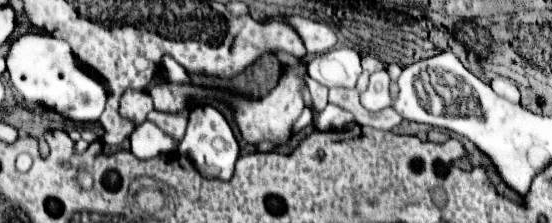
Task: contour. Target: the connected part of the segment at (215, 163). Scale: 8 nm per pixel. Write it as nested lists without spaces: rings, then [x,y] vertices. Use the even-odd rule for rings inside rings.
[[[200,106],[190,114],[190,122],[186,128],[186,136],[180,142],[178,154],[184,154],[192,160],[196,170],[204,178],[220,178],[220,180],[230,180],[234,174],[234,164],[238,160],[238,142],[232,134],[230,124],[226,118],[214,108],[214,106]],[[182,150],[182,152],[180,152]]]

